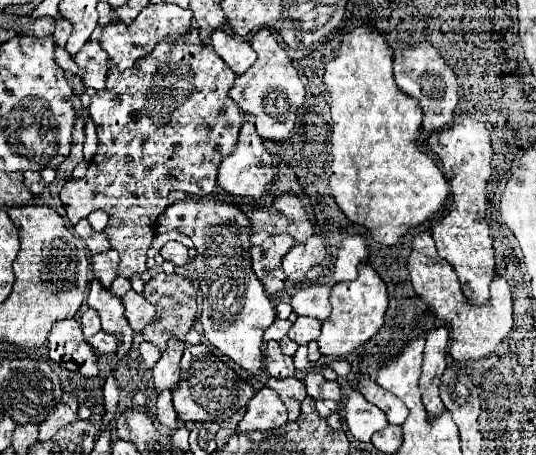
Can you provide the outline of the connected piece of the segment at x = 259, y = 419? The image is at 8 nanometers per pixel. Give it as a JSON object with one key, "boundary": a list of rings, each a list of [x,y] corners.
{"boundary":[[[264,386],[260,388],[254,398],[248,402],[248,410],[238,424],[238,432],[252,432],[252,430],[276,430],[286,424],[286,406],[280,396]]]}

